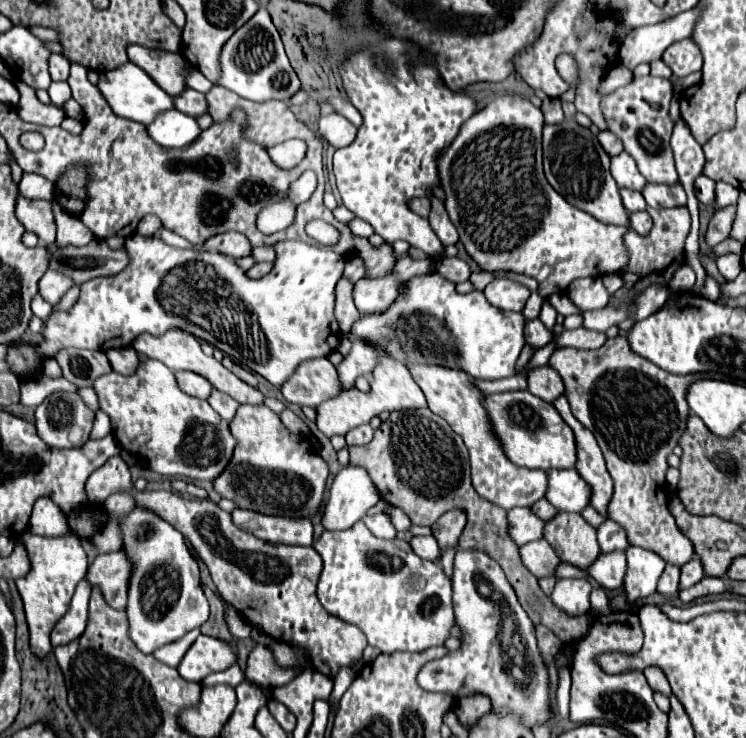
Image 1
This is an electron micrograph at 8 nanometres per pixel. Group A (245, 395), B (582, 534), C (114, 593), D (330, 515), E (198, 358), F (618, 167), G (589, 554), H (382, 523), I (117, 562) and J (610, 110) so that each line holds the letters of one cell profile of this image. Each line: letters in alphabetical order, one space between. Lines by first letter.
A E
B G
C I
D
F
H
J

